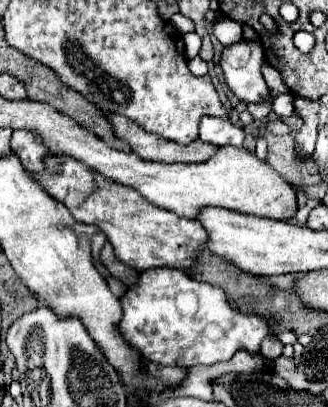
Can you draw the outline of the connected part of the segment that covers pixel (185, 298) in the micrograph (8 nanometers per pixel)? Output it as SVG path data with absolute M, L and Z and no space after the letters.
M154 268L140 274L136 286L128 288L128 294L120 298L124 316L120 320L120 332L126 342L142 352L142 356L150 362L164 362L168 366L196 366L196 364L214 364L222 360L230 360L236 350L246 348L256 354L260 350L260 342L270 334L266 320L258 314L242 314L234 310L224 298L224 290L196 282L188 274L176 268Z

